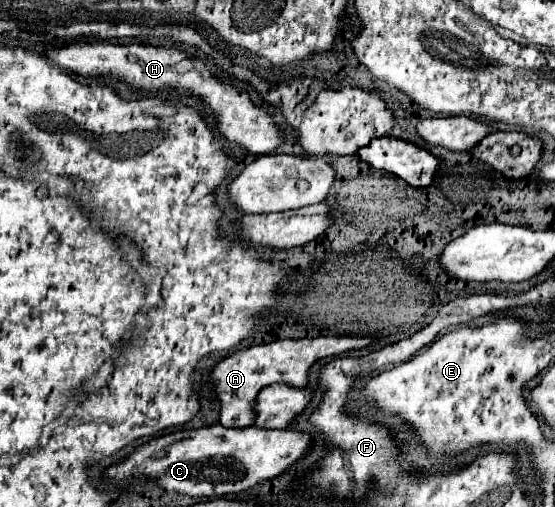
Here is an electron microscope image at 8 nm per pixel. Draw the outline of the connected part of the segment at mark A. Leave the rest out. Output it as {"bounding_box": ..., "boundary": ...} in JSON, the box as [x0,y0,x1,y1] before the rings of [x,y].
{"bounding_box":[211,338,371,426],"boundary":[[[301,338],[301,340],[275,340],[269,344],[255,344],[245,350],[237,350],[225,358],[221,358],[211,370],[211,382],[215,386],[217,398],[221,402],[221,424],[223,426],[251,426],[253,416],[253,400],[257,392],[275,382],[289,384],[295,388],[303,388],[307,384],[309,366],[313,366],[319,358],[339,356],[353,348],[363,348],[371,340],[369,338]]]}

